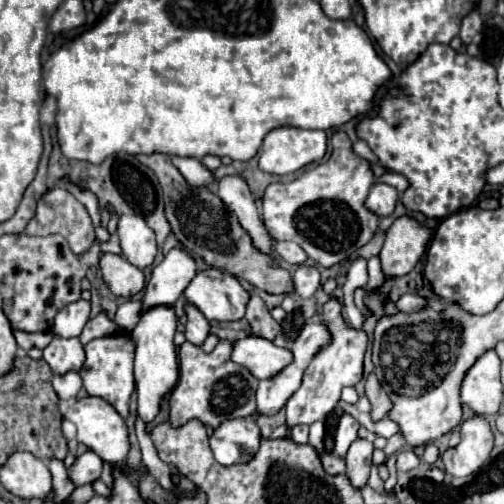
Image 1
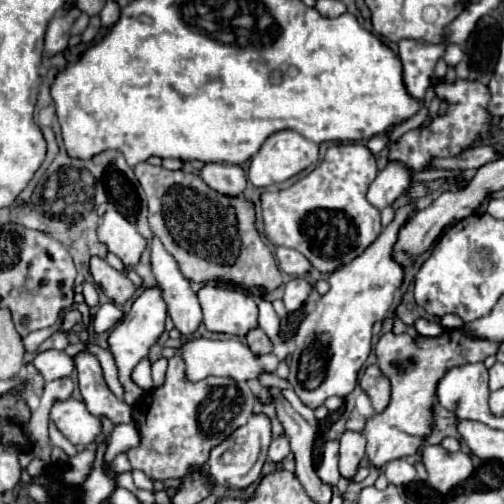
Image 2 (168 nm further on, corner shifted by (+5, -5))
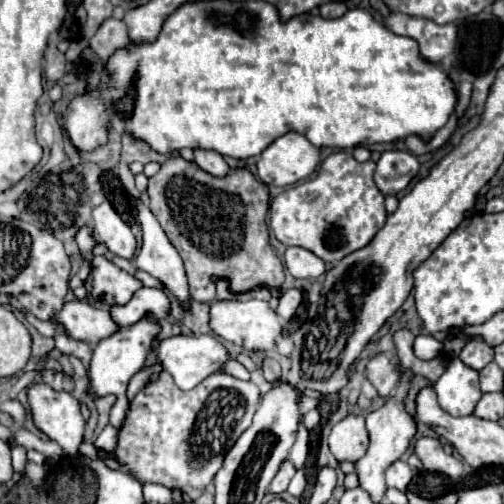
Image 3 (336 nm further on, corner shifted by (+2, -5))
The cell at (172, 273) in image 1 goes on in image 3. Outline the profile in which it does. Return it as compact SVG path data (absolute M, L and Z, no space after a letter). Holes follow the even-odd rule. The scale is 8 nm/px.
M147 316L141 322L127 326L127 328L119 328L109 338L103 338L97 344L97 348L93 350L93 358L91 358L91 366L89 366L89 386L91 386L89 392L93 396L115 394L117 399L110 411L109 423L117 429L122 426L129 408L129 401L126 396L127 384L129 384L131 376L145 366L145 360L147 360L151 346L153 346L159 332L161 332L161 326L157 324L157 320Z

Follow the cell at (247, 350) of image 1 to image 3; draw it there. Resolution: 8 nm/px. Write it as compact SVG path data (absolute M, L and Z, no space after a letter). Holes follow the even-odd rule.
M179 334L179 336L171 336L171 338L161 340L157 344L157 354L159 354L163 368L175 378L175 384L181 390L191 390L193 386L203 382L209 374L221 372L223 364L229 360L229 352L225 350L225 346L217 338L213 338L213 336L193 336L193 334L191 336Z

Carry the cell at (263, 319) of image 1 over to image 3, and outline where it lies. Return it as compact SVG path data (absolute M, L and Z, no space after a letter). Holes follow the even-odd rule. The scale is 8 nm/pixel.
M265 358L263 364L261 364L261 370L263 370L263 376L267 382L279 382L281 380L281 366L277 360L273 358Z

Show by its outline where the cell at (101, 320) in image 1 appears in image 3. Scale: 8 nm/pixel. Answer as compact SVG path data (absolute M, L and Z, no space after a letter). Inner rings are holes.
M147 286L137 290L137 294L133 294L133 298L125 306L109 306L109 314L119 328L131 326L145 316L163 318L167 316L167 312L169 312L169 298L165 296L165 292Z

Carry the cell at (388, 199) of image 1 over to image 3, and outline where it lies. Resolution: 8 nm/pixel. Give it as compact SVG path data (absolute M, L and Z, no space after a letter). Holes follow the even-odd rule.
M401 150L383 152L375 170L375 184L383 196L397 196L419 174L419 168L421 164L415 154Z

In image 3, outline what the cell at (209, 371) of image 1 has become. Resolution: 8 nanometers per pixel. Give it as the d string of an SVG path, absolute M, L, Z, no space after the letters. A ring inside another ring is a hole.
M163 370L159 374L159 380L149 382L129 404L127 418L119 430L115 456L123 462L123 470L127 470L139 482L155 482L167 488L179 488L191 500L197 500L221 468L225 454L251 426L251 418L259 406L259 398L259 388L253 382L243 382L223 372L211 374L193 390L183 392L173 382L173 376Z

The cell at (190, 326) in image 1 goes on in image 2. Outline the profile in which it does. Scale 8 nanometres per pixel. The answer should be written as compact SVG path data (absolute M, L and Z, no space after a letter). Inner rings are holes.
M154 236L152 240L150 266L162 290L162 298L168 306L168 314L174 326L182 332L182 336L194 334L202 322L202 310L200 310L198 298L194 290L190 288L190 282L182 276L178 262L174 260L172 254L164 250L158 236Z

